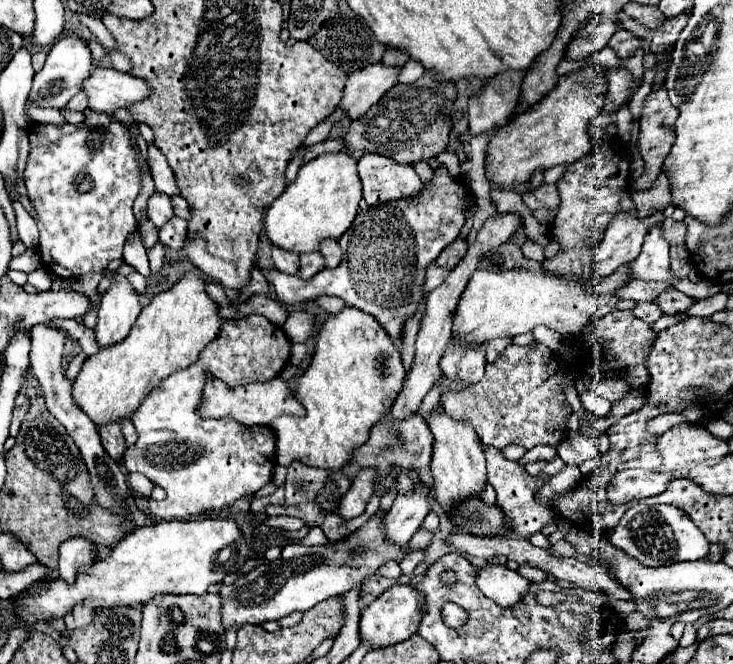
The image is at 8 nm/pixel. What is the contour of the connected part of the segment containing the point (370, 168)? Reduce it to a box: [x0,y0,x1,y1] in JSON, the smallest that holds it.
[359,151,423,205]

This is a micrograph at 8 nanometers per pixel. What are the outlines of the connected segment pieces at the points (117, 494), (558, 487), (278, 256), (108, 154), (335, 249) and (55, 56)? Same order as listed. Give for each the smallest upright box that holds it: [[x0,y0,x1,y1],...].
[[31,323,129,509],[535,465,581,505],[273,247,299,275],[25,111,141,279],[319,239,341,269],[29,35,93,107]]

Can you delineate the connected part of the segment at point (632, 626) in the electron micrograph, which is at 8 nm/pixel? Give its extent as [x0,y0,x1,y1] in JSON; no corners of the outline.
[625,611,649,631]

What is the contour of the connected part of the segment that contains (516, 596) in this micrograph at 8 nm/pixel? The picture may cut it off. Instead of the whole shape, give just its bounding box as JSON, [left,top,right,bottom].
[477,565,529,607]

